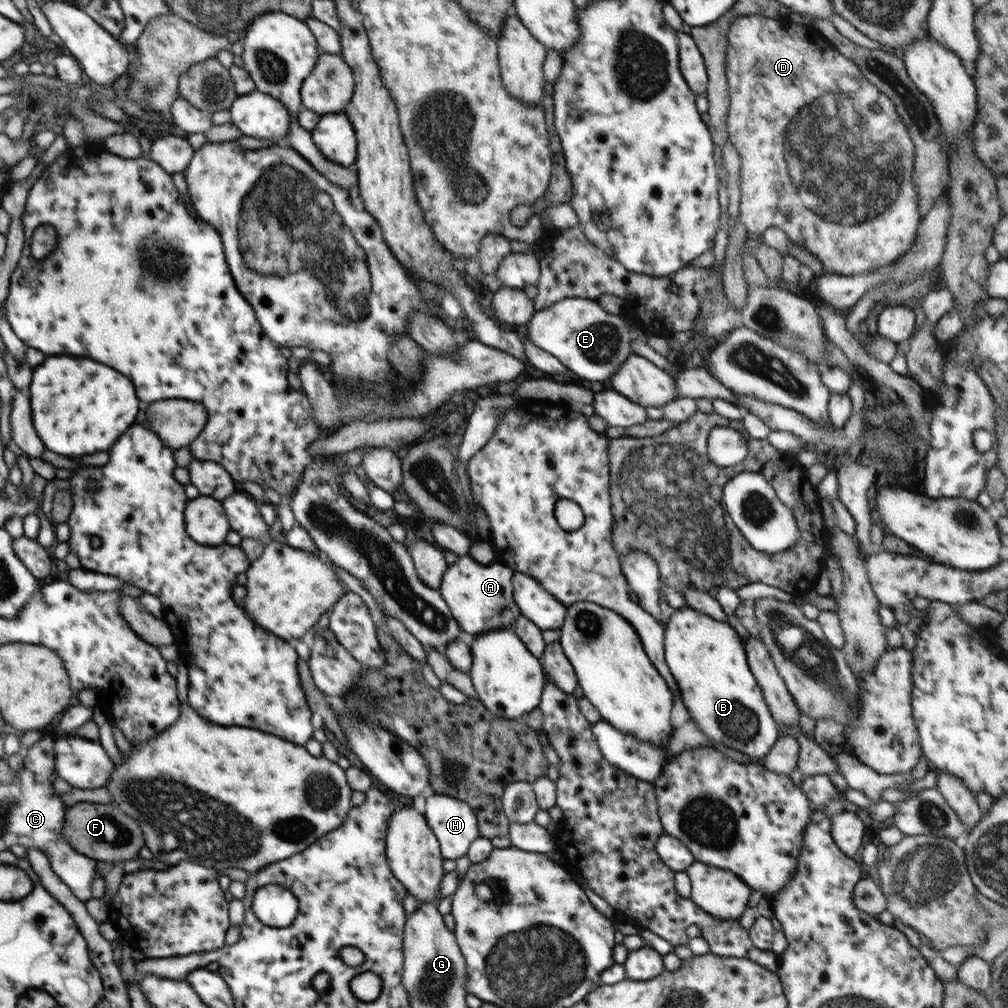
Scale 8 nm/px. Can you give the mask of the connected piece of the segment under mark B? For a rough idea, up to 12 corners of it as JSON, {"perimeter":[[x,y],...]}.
{"perimeter":[[688,606],[665,661],[708,738],[764,758],[780,737],[744,640]]}

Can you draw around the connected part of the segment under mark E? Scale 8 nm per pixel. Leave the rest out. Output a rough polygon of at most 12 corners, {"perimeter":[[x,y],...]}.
{"perimeter":[[595,299],[537,310],[524,338],[582,380],[633,354],[625,316]]}

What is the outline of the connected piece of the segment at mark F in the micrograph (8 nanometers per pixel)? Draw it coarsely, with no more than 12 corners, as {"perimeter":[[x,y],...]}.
{"perimeter":[[78,802],[62,837],[108,865],[139,857],[144,834],[116,804]]}

